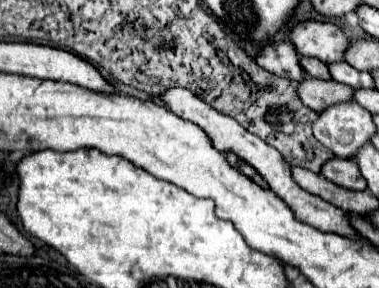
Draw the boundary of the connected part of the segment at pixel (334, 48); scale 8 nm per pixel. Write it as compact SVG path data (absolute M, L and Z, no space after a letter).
M304 20L290 28L290 40L300 56L314 56L326 64L344 60L348 36L332 22Z

